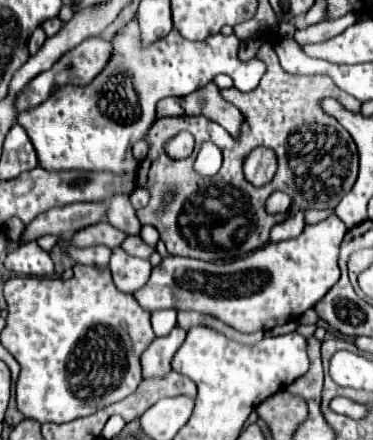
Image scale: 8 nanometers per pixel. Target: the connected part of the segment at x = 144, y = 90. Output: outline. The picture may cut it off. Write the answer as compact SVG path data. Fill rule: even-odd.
M135 19L115 37L115 59L111 59L109 67L101 73L101 87L73 87L63 85L57 87L53 97L41 103L37 109L31 109L27 115L19 115L17 123L25 127L33 147L37 151L39 165L47 171L111 171L113 175L129 173L137 169L137 161L131 155L131 145L147 135L151 125L155 123L155 105L163 97L189 95L195 89L207 85L215 75L225 73L234 82L234 87L242 92L255 89L266 71L259 59L239 61L238 51L241 41L235 35L211 35L205 41L187 41L175 29L159 43L151 47L139 47L139 27Z

